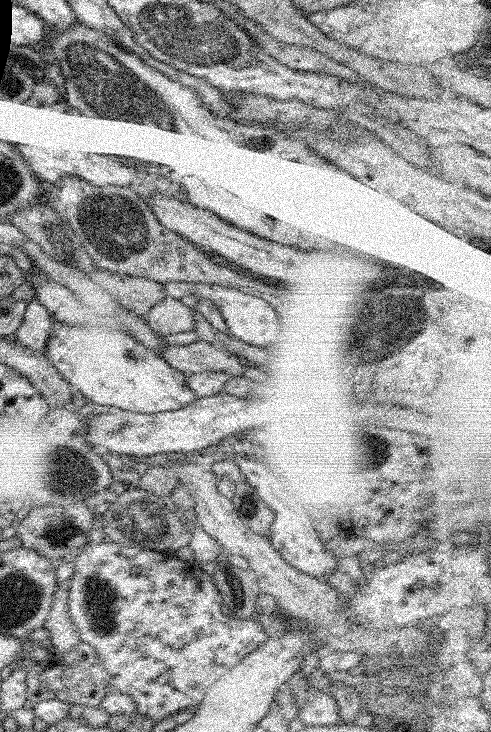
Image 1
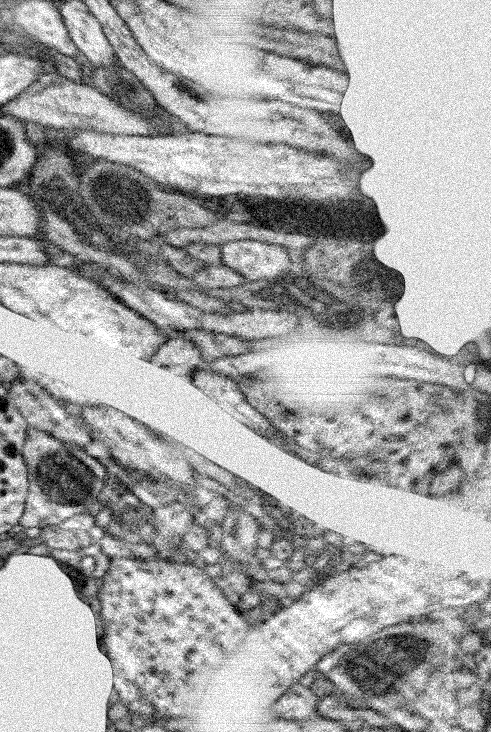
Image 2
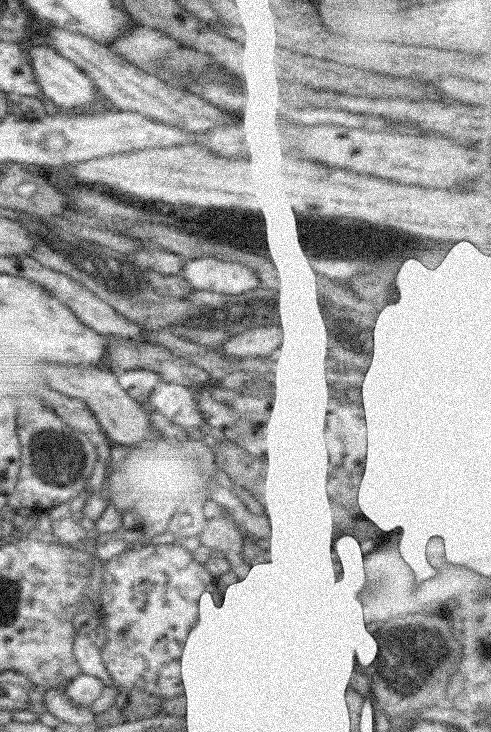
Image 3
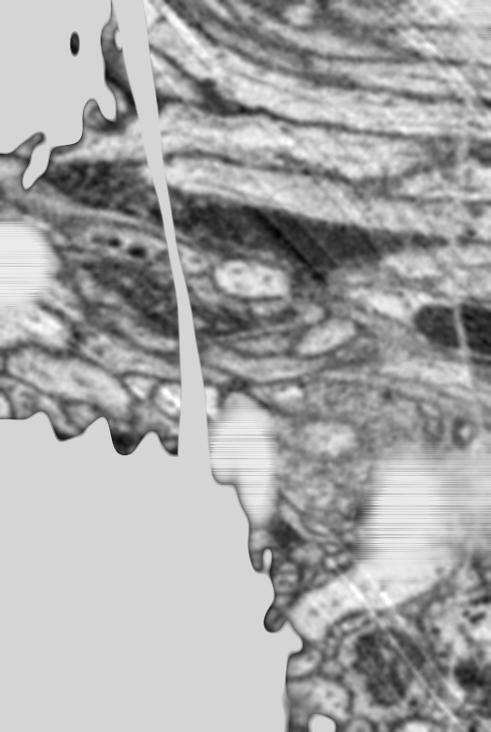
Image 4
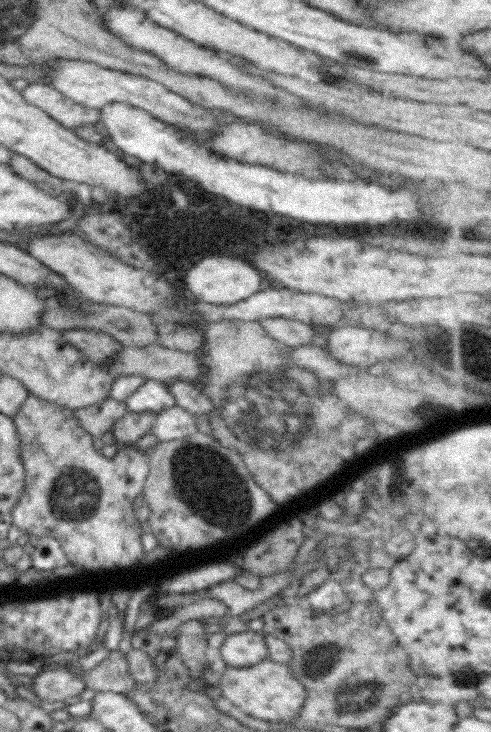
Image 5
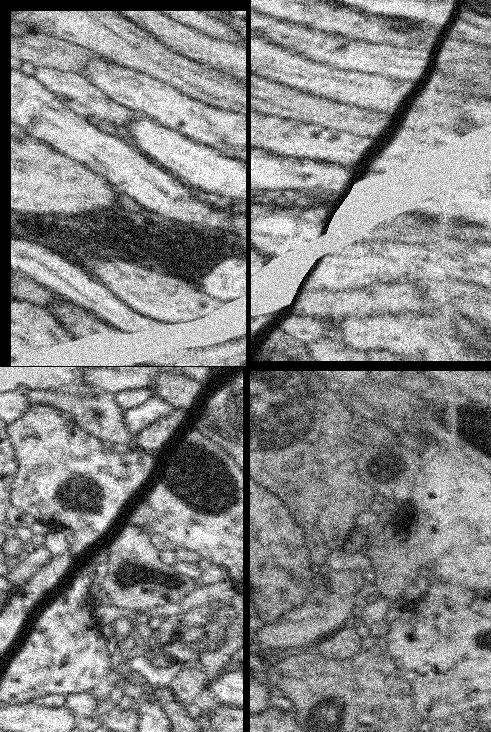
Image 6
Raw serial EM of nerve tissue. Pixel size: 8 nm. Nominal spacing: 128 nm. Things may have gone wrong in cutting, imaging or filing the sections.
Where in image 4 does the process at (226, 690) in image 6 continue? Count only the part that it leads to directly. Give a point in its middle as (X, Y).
(299, 666)

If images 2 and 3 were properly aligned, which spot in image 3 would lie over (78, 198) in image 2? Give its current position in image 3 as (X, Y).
(44, 219)

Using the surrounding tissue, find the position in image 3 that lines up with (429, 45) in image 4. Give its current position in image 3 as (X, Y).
(445, 53)

